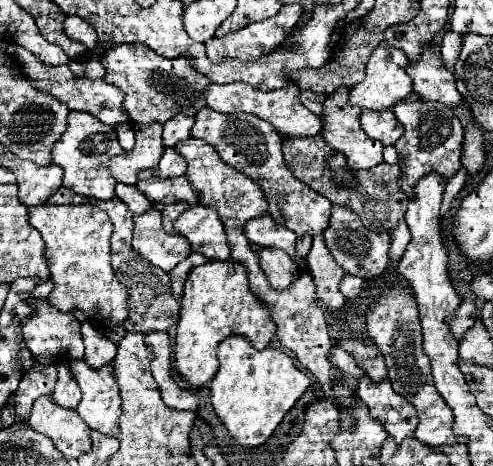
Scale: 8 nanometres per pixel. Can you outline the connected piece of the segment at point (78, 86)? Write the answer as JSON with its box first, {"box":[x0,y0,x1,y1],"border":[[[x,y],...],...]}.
{"box":[30,78,130,126],"border":[[[74,78],[62,84],[50,82],[50,80],[30,80],[30,84],[36,90],[48,92],[56,100],[64,102],[70,110],[82,110],[82,112],[94,114],[108,126],[130,122],[122,106],[124,94],[116,86],[104,80]]]}

